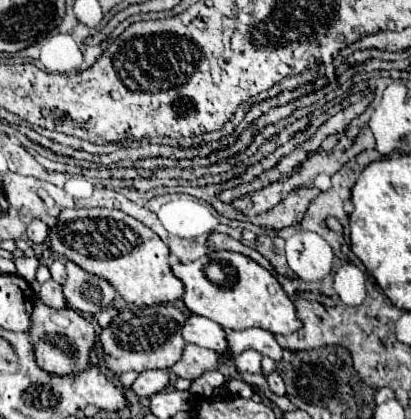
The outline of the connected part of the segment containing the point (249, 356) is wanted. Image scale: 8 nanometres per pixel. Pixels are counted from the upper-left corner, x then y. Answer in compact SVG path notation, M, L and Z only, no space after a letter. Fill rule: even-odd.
M244 351L242 355L236 357L236 367L238 367L238 371L262 373L262 369L260 369L260 359L262 359L262 355L260 355L258 351Z

